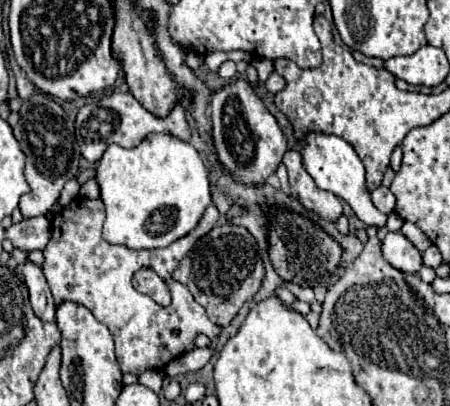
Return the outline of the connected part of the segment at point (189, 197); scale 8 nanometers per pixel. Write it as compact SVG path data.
M148 134L134 148L108 146L96 168L100 200L106 206L102 238L134 250L164 248L192 232L210 206L210 178L202 156L188 142L168 134Z

